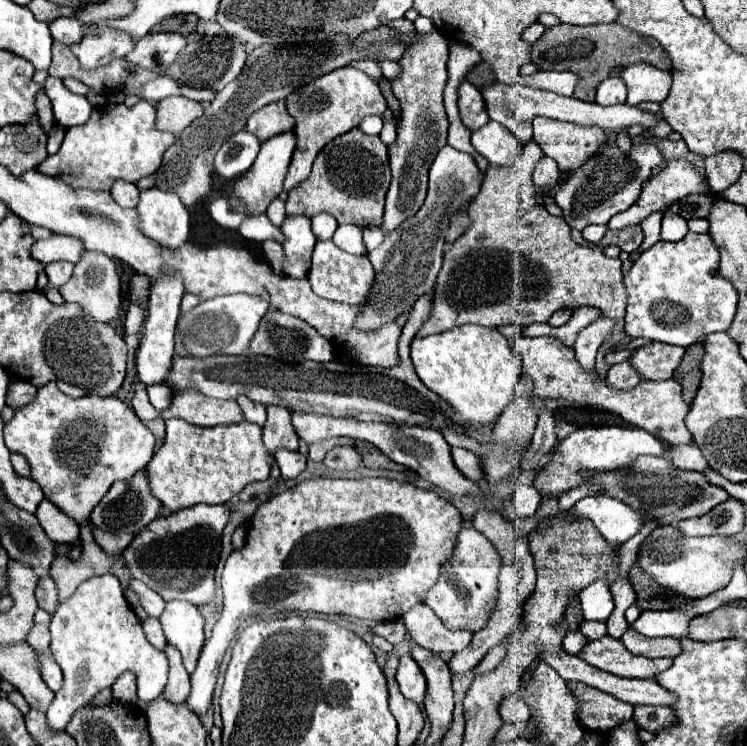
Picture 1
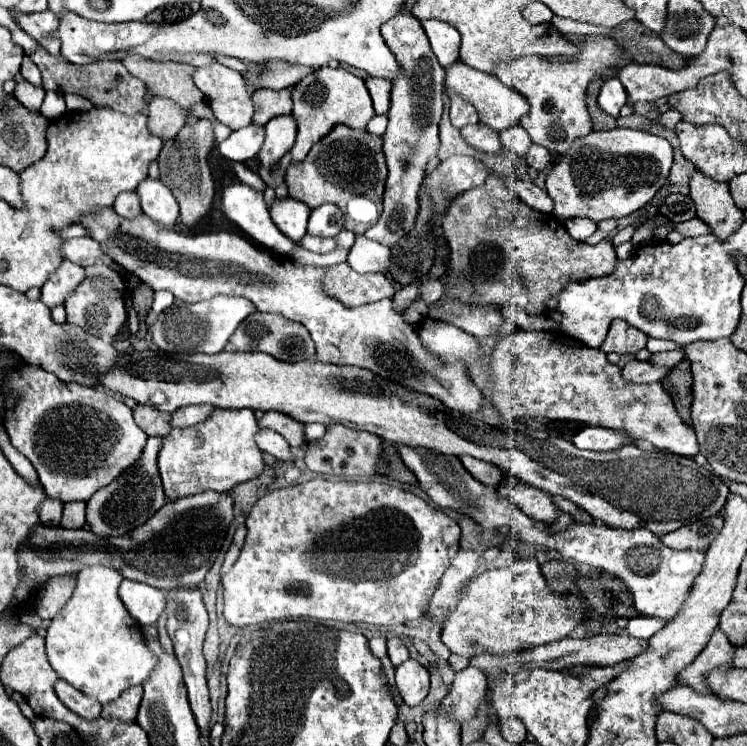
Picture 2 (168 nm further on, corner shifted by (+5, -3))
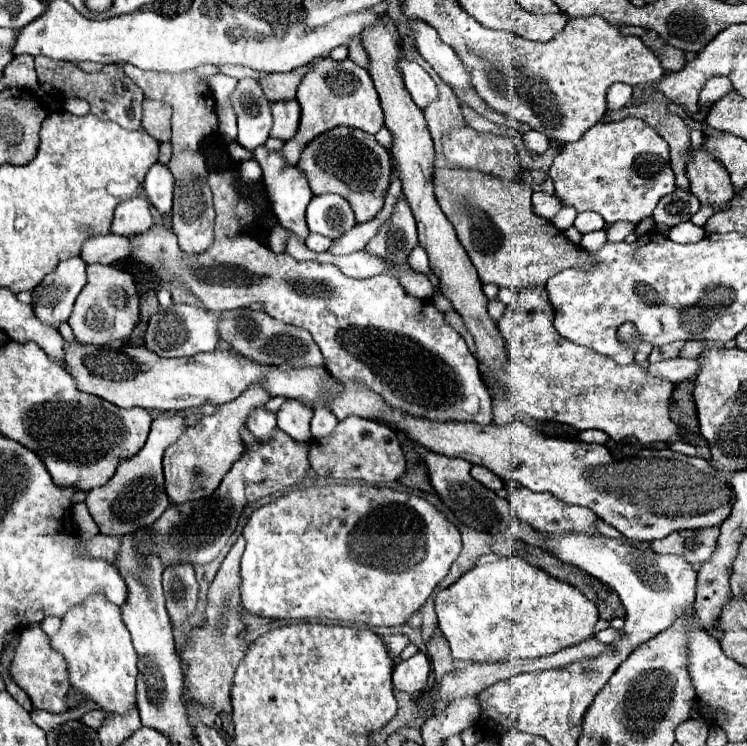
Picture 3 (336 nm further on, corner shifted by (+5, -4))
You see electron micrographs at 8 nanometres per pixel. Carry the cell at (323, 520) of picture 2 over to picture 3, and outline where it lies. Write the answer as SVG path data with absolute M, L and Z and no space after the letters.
M310 486L296 488L274 502L252 512L248 524L244 526L242 536L246 538L246 550L242 556L242 608L250 614L280 618L280 620L300 620L300 618L326 618L338 622L360 622L368 626L398 626L404 624L434 592L438 582L448 574L452 562L460 554L460 532L458 528L438 512L428 500L398 492L392 488L376 488L376 486Z

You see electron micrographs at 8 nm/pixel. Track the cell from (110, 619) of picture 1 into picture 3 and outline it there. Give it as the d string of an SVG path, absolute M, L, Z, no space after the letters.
M90 596L62 618L62 628L50 638L50 644L64 654L72 688L84 692L86 698L106 712L124 716L130 708L136 708L138 656L134 652L130 632L122 622L120 606L104 600L104 596Z

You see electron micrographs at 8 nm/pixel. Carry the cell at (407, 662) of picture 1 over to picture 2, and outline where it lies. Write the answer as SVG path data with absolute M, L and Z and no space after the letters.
M408 659L396 667L396 687L408 707L416 707L428 695L428 669L422 667L418 661Z

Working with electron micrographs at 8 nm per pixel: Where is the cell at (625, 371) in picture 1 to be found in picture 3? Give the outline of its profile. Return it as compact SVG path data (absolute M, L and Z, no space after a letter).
M674 358L674 360L662 360L656 364L648 364L648 372L672 382L684 382L688 378L694 378L700 372L698 360L686 360L686 358Z

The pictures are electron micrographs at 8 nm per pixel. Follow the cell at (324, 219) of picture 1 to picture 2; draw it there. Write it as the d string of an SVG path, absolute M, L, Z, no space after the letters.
M320 205L320 209L310 213L308 233L316 237L336 237L344 229L344 215L336 209L336 205Z

